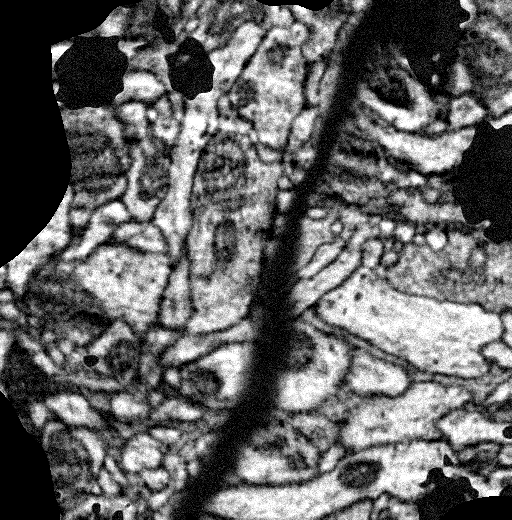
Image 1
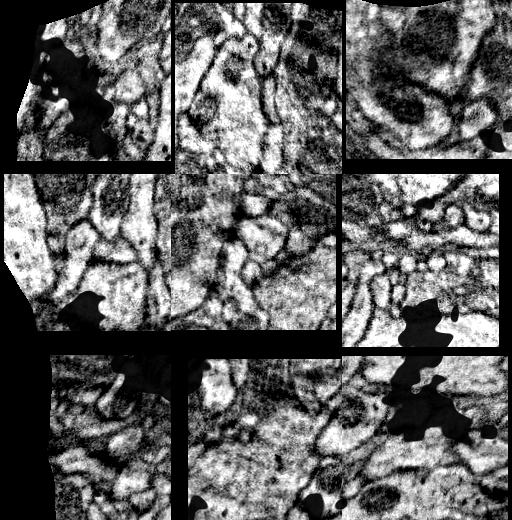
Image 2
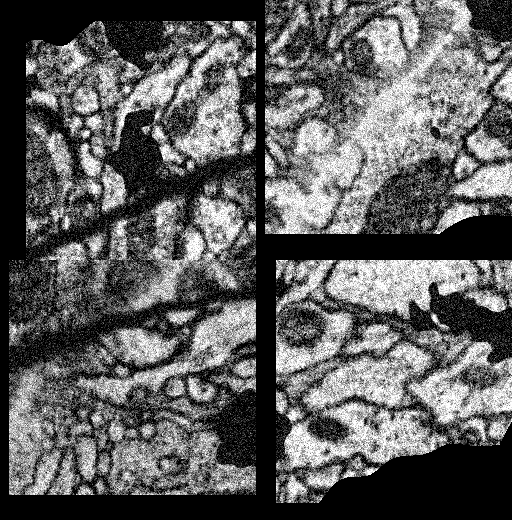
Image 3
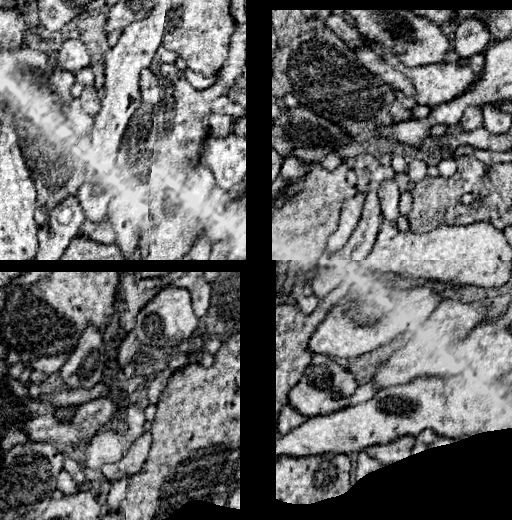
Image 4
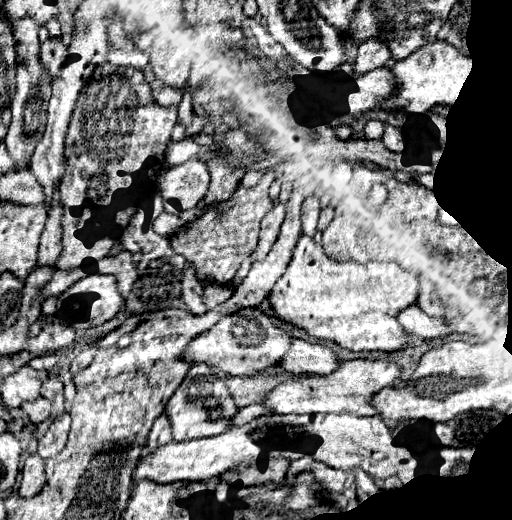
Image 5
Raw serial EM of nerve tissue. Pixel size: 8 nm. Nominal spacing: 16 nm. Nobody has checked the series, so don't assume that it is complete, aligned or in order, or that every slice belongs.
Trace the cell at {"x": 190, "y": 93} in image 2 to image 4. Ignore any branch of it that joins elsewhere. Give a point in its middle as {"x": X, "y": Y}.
{"x": 122, "y": 71}

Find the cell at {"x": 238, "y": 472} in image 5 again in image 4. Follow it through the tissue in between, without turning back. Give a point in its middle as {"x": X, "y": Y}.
{"x": 398, "y": 454}

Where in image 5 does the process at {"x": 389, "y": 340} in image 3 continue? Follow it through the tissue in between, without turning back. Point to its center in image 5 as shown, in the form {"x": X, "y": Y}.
{"x": 307, "y": 359}

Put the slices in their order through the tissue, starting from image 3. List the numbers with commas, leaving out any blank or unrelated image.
3, 4, 2, 1, 5

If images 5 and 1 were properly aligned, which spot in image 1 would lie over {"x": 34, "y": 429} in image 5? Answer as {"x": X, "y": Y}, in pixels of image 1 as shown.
{"x": 150, "y": 497}

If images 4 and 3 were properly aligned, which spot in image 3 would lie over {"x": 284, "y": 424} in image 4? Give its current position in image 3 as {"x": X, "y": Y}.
{"x": 460, "y": 168}

